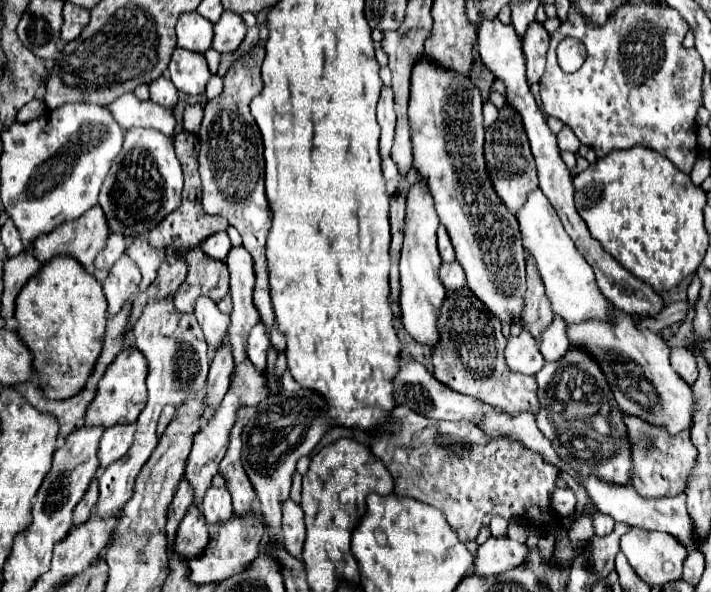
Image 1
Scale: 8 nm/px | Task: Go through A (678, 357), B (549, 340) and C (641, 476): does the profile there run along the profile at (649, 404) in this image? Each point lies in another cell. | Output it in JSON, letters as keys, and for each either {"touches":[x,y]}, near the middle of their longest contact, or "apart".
{"A":{"touches":[675,370]},"B":{"touches":[566,336]},"C":{"touches":[654,425]}}

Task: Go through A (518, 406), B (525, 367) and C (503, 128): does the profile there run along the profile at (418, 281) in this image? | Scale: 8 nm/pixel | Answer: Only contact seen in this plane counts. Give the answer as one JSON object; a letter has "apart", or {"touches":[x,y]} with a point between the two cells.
{"A":{"touches":[437,320]},"B":"apart","C":"apart"}

